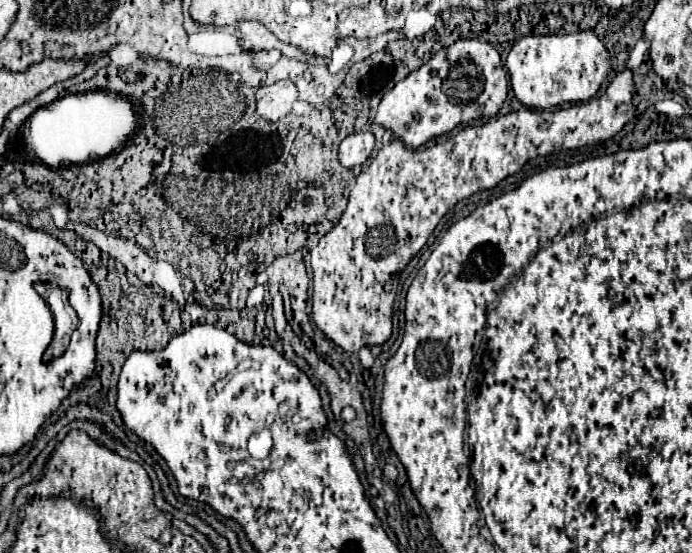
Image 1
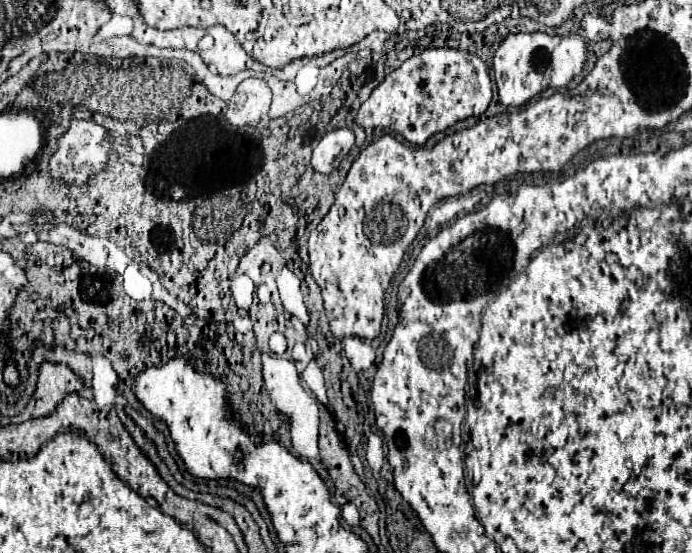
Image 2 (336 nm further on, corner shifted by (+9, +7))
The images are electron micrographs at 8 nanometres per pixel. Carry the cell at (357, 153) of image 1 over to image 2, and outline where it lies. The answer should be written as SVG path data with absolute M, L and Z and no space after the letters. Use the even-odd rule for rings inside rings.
M338 128L328 132L312 154L312 166L320 174L330 174L336 166L336 162L348 156L350 148L354 146L354 132L350 128Z

